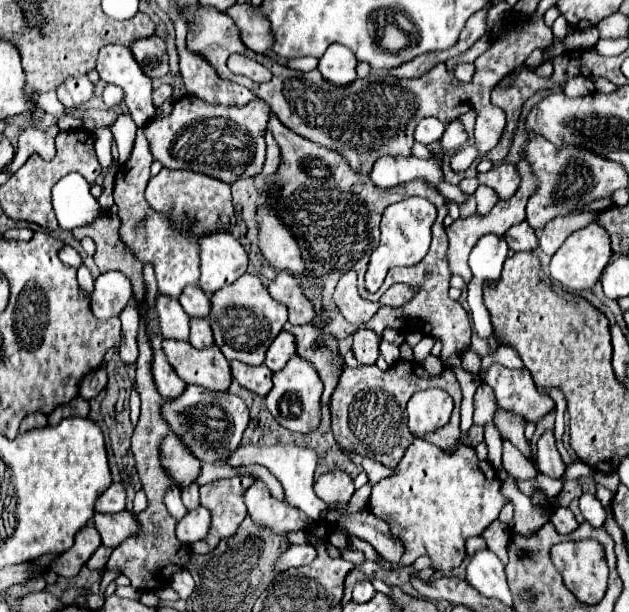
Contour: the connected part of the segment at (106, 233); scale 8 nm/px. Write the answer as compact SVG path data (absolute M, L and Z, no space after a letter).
M101 212L101 216L95 220L95 222L91 222L91 224L87 224L87 226L81 226L81 228L75 228L73 230L73 236L79 240L79 238L83 238L83 236L89 236L89 238L93 238L93 242L95 242L95 246L97 246L97 250L95 250L95 264L97 264L97 268L101 270L101 272L109 272L109 270L119 270L119 272L123 272L129 280L131 280L131 284L133 284L133 300L135 300L135 304L137 304L137 308L141 308L141 312L145 310L145 282L143 282L143 264L137 260L137 258L133 258L133 254L121 244L121 240L119 240L119 216L117 214L113 214L113 212Z

